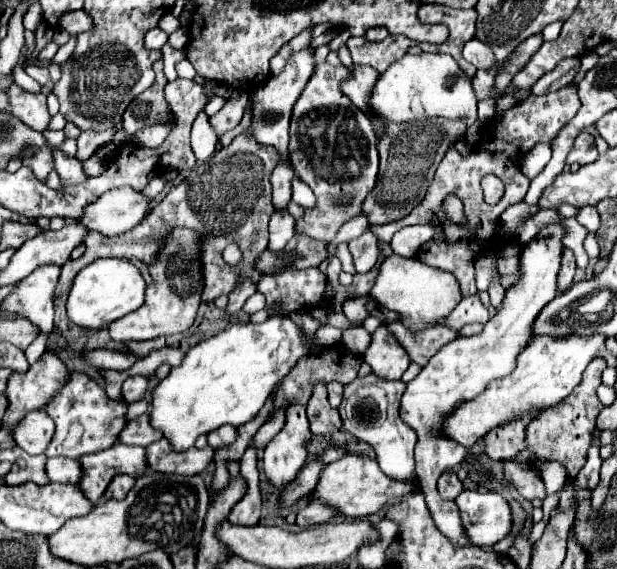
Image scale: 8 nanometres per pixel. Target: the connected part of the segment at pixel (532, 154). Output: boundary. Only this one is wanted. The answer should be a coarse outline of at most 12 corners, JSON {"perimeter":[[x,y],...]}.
{"perimeter":[[537,144],[522,160],[522,173],[533,180],[551,158],[547,144]]}

